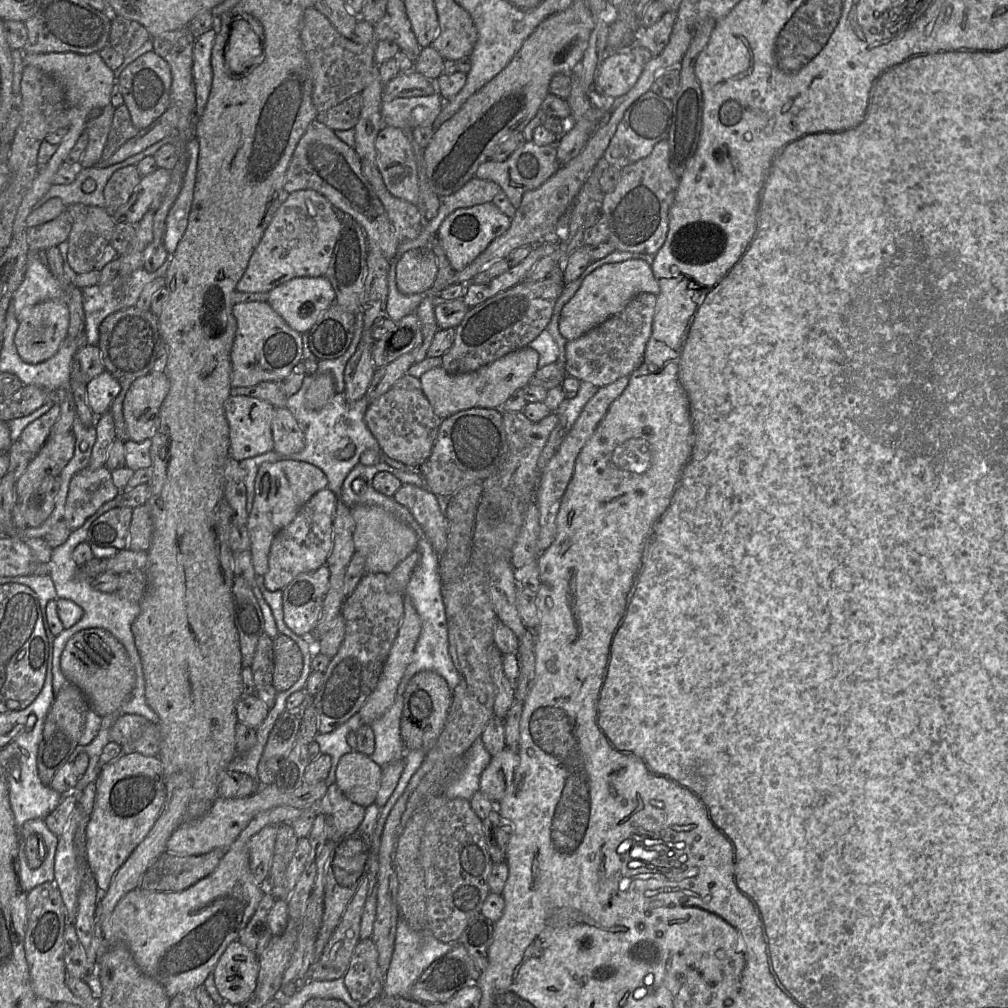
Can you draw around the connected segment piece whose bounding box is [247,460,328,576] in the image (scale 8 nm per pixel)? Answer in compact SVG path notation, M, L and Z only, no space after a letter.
M295 460L263 463L255 479L255 497L249 513L247 530L251 542L250 554L257 576L268 569L268 556L276 534L296 517L299 509L317 492L328 489L326 475L318 467Z

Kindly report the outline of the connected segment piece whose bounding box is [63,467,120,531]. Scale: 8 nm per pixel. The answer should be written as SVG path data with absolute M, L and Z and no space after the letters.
M106 467L96 470L84 468L70 481L63 519L69 529L74 531L119 493L112 482L111 472Z

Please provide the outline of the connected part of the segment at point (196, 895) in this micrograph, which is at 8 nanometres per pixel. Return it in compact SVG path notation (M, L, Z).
M279 806L257 814L236 841L225 850L216 869L184 890L166 892L137 888L126 893L116 904L110 916L106 917L101 924L107 947L116 943L125 944L142 972L158 981L170 998L182 991L195 990L203 985L227 946L238 940L240 932L254 915L266 891L265 885L258 884L250 870L248 851L250 839L267 825L292 823L302 811L303 809L290 806Z

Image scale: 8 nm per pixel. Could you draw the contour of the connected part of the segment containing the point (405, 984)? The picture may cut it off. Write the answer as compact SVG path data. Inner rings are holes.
M399 914L393 954L385 972L382 995L408 999L411 987L420 978L422 973L435 960L448 953L454 944L440 942L429 929L413 930Z

